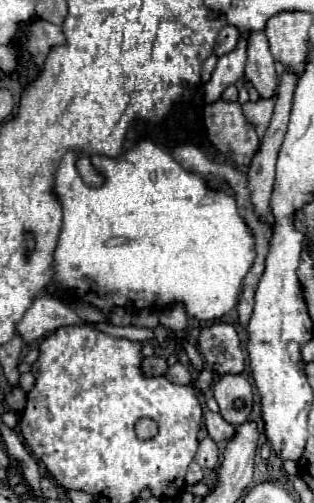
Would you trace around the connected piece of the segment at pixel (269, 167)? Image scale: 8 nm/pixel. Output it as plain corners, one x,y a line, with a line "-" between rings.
287,69
281,77
279,77
279,91
277,91
277,101
275,101
275,113
271,119
271,125
265,133
265,137
261,139
261,147
255,153
251,165
249,165
249,189
251,189
251,199
253,205
257,207
257,213
261,217
267,217
269,211
269,199
273,193
273,183
275,183
275,161
277,161
277,153
279,147
283,143
283,137
287,133
287,123
289,123
289,111
291,111
291,101
293,101
293,93
295,93
295,85
297,85
297,73
293,69

